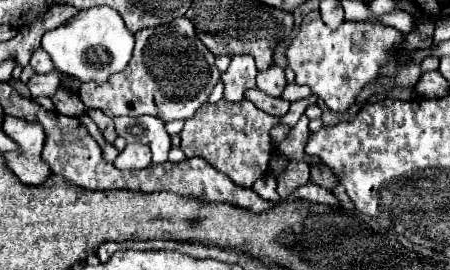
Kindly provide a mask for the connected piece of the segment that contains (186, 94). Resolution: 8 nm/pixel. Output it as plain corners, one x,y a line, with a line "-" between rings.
175,18
157,28
145,28
135,34
135,50
131,62
105,84
85,82
79,88
87,108
99,108
107,116
157,116
163,122
191,118
197,108
207,102
219,72
213,64
215,56
207,52
187,18

